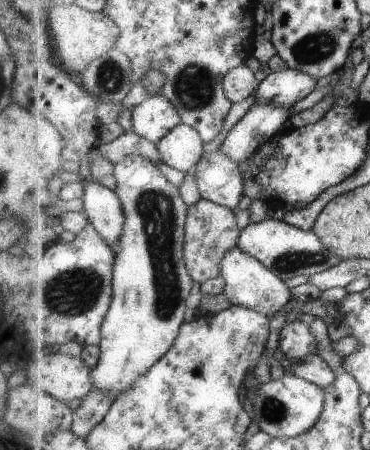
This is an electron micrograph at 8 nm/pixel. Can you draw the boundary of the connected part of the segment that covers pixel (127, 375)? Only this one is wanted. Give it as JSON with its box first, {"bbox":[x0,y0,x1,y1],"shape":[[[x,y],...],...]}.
{"bbox":[91,155,197,399],"shape":[[[141,155],[121,158],[113,175],[116,178],[115,192],[120,196],[126,221],[116,256],[113,304],[102,325],[101,356],[91,376],[94,388],[107,391],[113,399],[118,399],[173,348],[185,324],[187,298],[197,284],[184,257],[185,225],[190,206],[183,202],[178,186],[153,161]]]}

